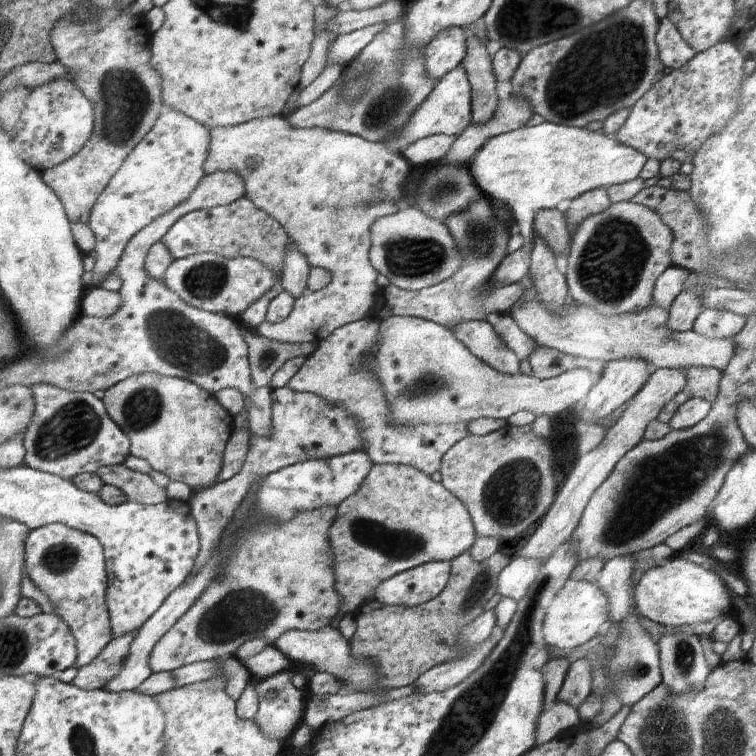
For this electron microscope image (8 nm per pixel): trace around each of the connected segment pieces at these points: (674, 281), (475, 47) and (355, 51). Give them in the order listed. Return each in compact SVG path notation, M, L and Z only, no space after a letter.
M671 265L656 280L653 291L654 304L664 308L664 310L669 310L674 298L685 290L684 284L686 284L689 274L684 268Z
M478 36L466 40L466 56L460 65L465 69L471 85L472 122L476 126L492 120L498 103L497 82L493 72L493 58Z
M385 23L369 25L368 27L350 32L349 34L338 35L334 38L328 54L326 54L326 65L342 64L347 66L372 40L378 32L386 28Z

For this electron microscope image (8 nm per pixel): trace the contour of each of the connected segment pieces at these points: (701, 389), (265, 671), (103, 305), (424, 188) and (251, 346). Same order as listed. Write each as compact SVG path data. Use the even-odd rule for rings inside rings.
M688 366L686 372L686 386L660 410L658 420L668 423L675 415L676 410L690 398L702 398L715 401L720 390L719 383L722 374L716 368L710 366Z
M272 644L266 646L262 652L250 656L250 658L244 658L241 663L244 665L244 668L249 671L252 677L260 680L278 674L278 672L284 672L284 670L290 671L293 667L295 669L301 669L304 674L306 674L308 680L317 673L312 666L292 663Z
M100 287L90 288L82 300L82 312L87 317L110 318L123 307L123 297L120 292L110 292Z
M442 164L424 172L418 186L418 209L444 223L450 214L464 212L483 196L470 176L468 166L456 168Z
M239 323L240 332L249 353L249 366L251 371L252 386L254 388L269 387L272 376L280 366L294 358L294 356L309 356L317 344L282 344L272 342L255 330L248 329Z

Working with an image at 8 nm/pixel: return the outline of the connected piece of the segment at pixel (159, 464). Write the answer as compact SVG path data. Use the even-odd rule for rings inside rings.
M157 373L130 376L104 394L107 414L130 440L130 456L146 460L170 481L181 481L193 492L216 482L226 444L234 432L233 418L212 392L194 382Z

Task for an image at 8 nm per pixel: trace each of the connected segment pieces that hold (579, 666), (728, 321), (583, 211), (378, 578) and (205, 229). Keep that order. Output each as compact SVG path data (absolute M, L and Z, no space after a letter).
M586 658L572 662L565 676L564 684L558 692L557 700L578 708L591 694L593 674L590 662Z
M705 309L700 312L691 330L708 338L733 338L743 330L746 321L746 316L730 310Z
M606 187L596 188L578 196L572 201L566 214L566 220L571 232L576 229L578 224L584 222L584 218L588 218L588 216L593 216L594 214L600 214L608 206L611 206L611 203L608 194L606 194Z
M376 464L364 478L360 488L348 496L336 509L336 518L328 532L328 542L334 554L334 580L340 596L340 614L335 624L346 614L355 615L357 609L374 597L374 590L386 578L431 561L452 561L476 542L474 522L466 506L441 482L434 482L426 472L402 464Z
M247 197L240 198L227 206L209 210L200 209L182 216L164 234L162 244L168 248L173 260L182 259L195 253L223 253L226 258L254 258L281 276L284 266L284 252L291 240L278 220L259 210Z

